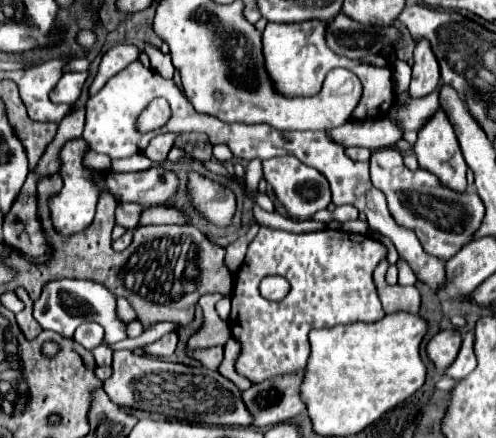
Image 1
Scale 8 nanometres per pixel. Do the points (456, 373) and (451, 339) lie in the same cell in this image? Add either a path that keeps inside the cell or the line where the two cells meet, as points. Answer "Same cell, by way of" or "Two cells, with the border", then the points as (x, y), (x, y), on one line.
Two cells, with the border (444, 374), (444, 372), (455, 362), (455, 359), (457, 359), (458, 357), (463, 342), (463, 331)

